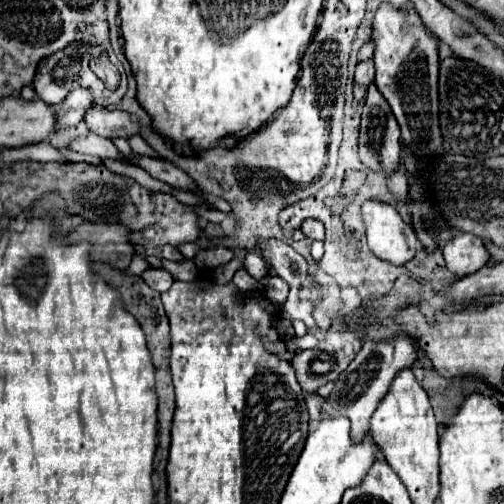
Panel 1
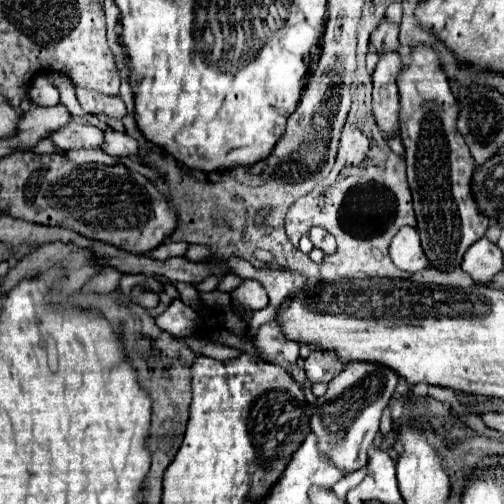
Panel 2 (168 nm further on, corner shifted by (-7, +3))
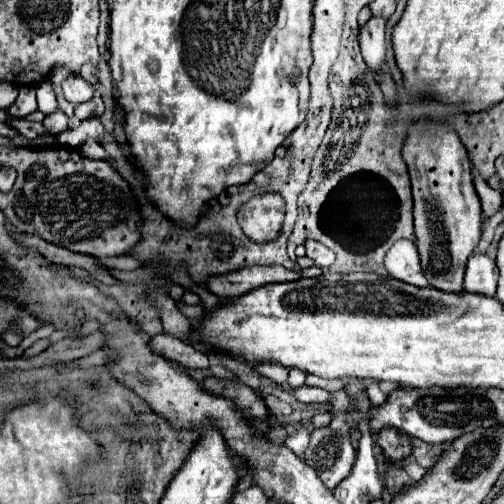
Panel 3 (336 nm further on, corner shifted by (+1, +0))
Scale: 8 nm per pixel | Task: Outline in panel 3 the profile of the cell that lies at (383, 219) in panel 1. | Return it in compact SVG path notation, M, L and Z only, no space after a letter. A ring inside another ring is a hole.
M400 239L388 249L388 255L384 257L384 265L394 279L400 279L416 287L428 285L420 267L420 259L416 255L416 245L408 239Z

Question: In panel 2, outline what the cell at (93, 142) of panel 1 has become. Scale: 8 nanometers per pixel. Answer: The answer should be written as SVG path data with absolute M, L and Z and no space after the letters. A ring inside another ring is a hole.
M70 122L48 136L58 148L72 150L72 148L98 148L104 140L104 132L92 124Z

